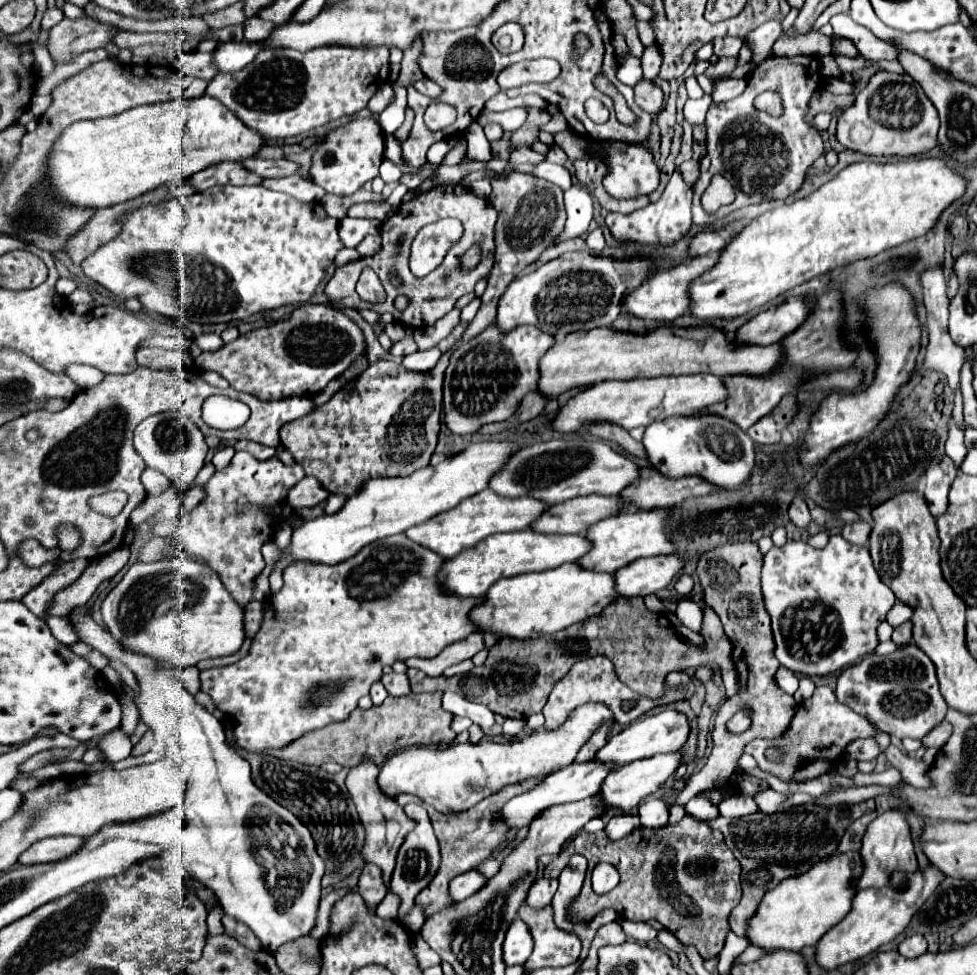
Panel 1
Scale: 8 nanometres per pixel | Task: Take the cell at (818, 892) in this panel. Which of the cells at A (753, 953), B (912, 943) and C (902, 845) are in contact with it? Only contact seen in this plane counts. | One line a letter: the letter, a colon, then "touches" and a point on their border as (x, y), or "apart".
A: touches (759, 945)
B: apart
C: touches (862, 871)

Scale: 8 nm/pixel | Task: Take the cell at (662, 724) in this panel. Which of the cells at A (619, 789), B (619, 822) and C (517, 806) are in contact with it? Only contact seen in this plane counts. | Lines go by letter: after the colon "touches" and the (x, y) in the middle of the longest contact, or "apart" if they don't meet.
A: touches (649, 756)
B: apart
C: touches (608, 759)

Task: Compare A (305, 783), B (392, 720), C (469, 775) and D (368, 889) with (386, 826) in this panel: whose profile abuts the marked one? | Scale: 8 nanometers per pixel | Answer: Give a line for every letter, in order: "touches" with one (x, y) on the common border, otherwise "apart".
A: touches (359, 820)
B: touches (367, 757)
C: touches (380, 787)
D: touches (381, 870)

